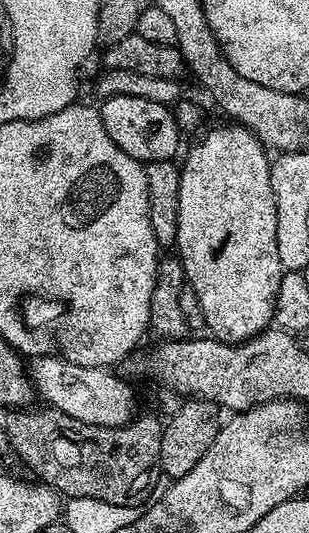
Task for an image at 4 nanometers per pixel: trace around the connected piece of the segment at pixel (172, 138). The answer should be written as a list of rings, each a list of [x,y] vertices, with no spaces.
[[[114,96],[103,99],[99,111],[106,132],[110,132],[110,140],[114,140],[114,144],[131,158],[147,164],[166,162],[177,157],[176,145],[180,142],[181,131],[175,113],[161,102],[142,100],[138,96]]]

